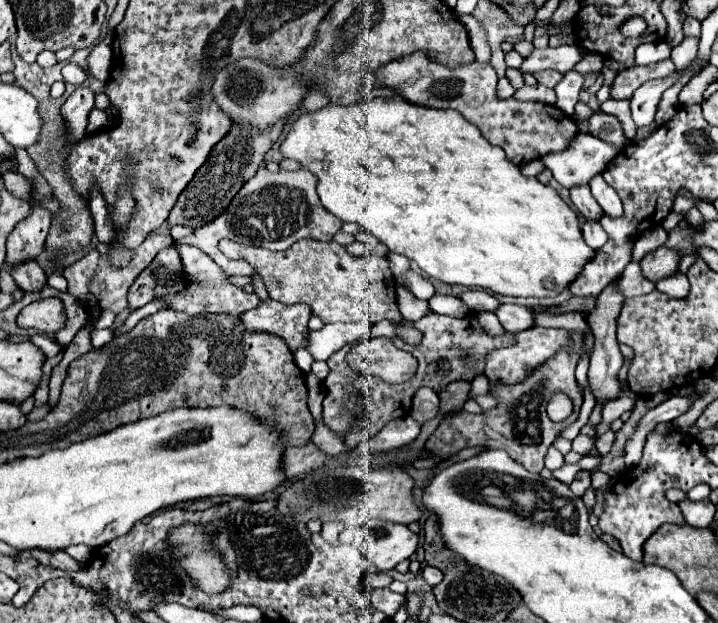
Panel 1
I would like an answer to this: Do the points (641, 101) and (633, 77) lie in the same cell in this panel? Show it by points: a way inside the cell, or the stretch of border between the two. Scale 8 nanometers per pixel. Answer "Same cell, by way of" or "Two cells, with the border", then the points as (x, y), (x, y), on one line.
Two cells, with the border (629, 100), (644, 82), (667, 78), (675, 71)

